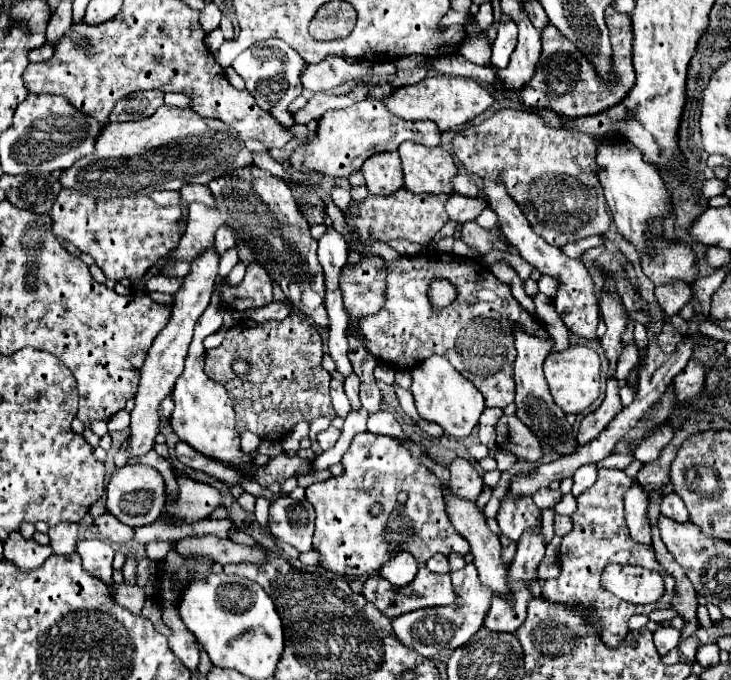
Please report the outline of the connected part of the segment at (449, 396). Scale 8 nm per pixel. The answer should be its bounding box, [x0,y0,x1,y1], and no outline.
[411,356,485,438]

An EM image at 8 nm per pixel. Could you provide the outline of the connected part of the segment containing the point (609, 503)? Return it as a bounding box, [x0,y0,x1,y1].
[543,470,677,648]

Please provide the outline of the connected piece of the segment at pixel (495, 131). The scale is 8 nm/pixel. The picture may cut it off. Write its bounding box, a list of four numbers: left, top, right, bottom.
[453,108,611,246]

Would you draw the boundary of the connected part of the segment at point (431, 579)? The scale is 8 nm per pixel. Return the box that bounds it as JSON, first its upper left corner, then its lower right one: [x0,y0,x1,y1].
[363,568,457,618]

